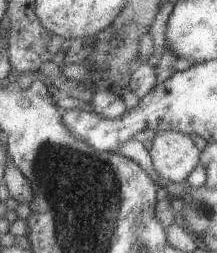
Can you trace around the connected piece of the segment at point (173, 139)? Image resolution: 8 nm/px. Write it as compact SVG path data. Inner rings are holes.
M158 131L151 140L148 154L154 171L168 182L183 182L200 163L200 151L190 135L176 131Z

